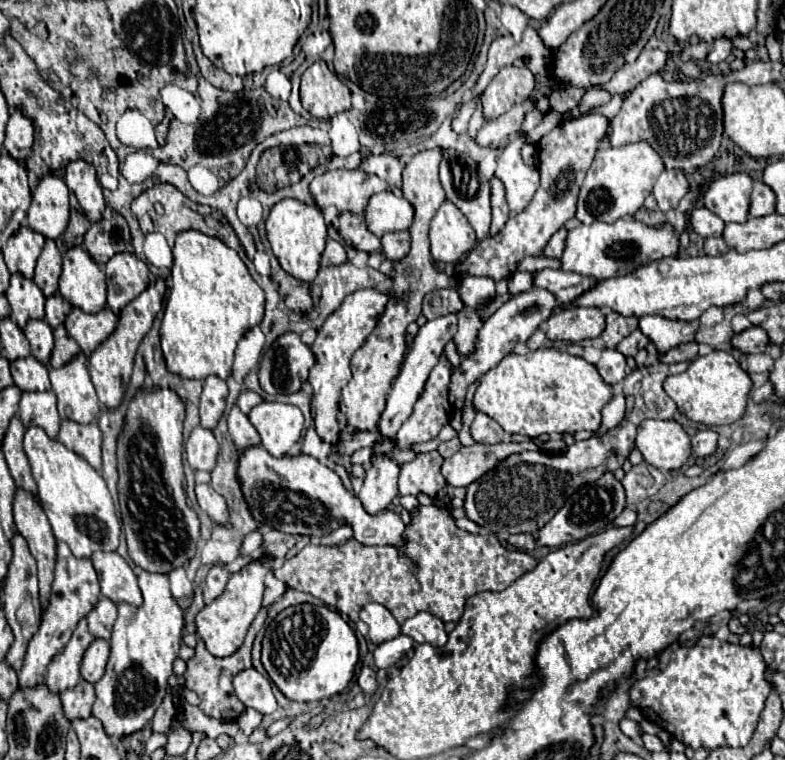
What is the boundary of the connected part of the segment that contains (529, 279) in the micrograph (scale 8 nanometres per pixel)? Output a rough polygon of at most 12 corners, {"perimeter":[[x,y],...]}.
{"perimeter":[[515,272],[509,278],[509,294],[533,288],[531,272]]}

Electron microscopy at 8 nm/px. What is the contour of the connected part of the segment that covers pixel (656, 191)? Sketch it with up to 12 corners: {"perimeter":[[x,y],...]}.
{"perimeter":[[665,170],[653,188],[663,212],[689,192],[685,174]]}

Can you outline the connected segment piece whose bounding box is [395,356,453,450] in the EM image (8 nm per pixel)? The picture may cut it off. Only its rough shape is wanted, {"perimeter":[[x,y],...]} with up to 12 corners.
{"perimeter":[[443,356],[395,440],[401,450],[429,442],[449,422]]}

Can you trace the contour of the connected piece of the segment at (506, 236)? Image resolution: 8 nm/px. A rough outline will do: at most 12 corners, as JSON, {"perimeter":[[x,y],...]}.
{"perimeter":[[603,114],[557,124],[537,144],[531,204],[457,266],[509,278],[575,216],[607,134]]}

